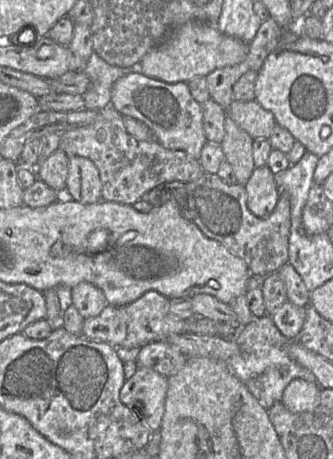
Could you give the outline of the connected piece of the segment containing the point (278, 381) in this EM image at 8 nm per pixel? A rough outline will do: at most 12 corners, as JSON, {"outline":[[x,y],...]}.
{"outline":[[271,315],[239,326],[227,364],[260,381],[266,410],[293,379],[317,382],[290,357]]}

